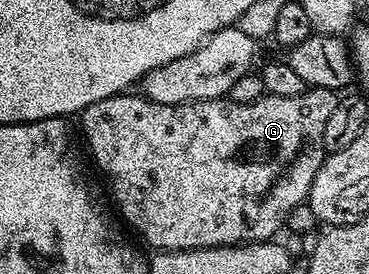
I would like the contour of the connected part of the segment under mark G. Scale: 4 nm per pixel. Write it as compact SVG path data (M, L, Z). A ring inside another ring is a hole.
M308 88L294 98L278 98L263 95L252 104L239 104L227 98L219 100L195 100L193 104L163 104L154 102L143 94L117 94L102 102L94 102L84 109L79 117L84 127L84 140L96 159L96 164L108 175L112 183L112 192L116 195L116 204L124 215L124 220L130 227L149 244L160 252L199 252L201 248L227 248L242 244L268 242L273 239L276 231L285 227L285 220L294 206L305 203L308 191L322 166L326 149L324 146L324 131L326 122L330 122L330 114L336 112L338 96L330 88Z

